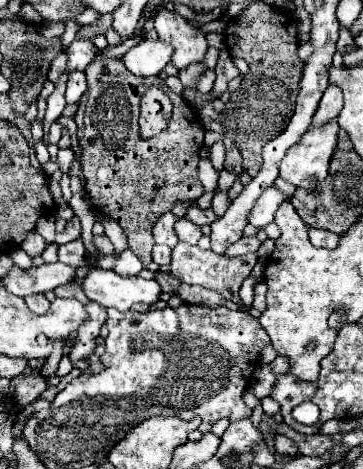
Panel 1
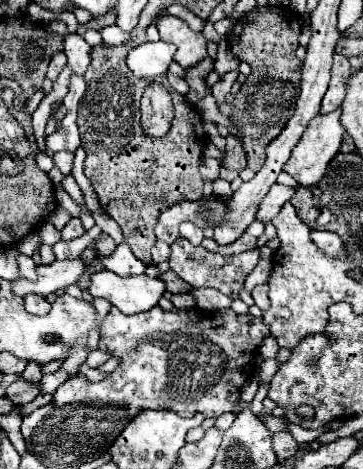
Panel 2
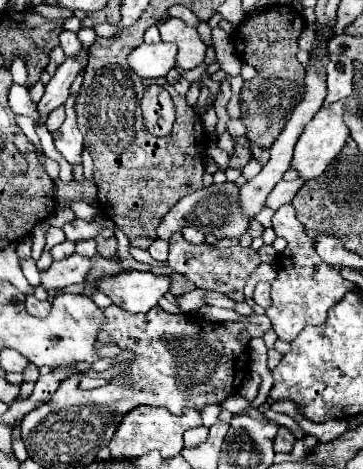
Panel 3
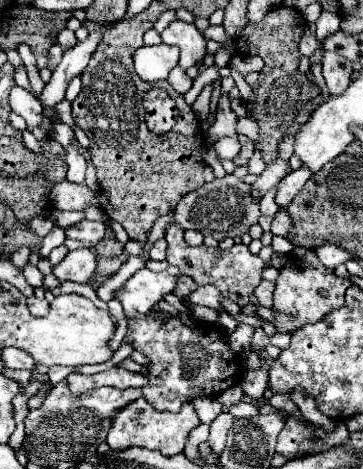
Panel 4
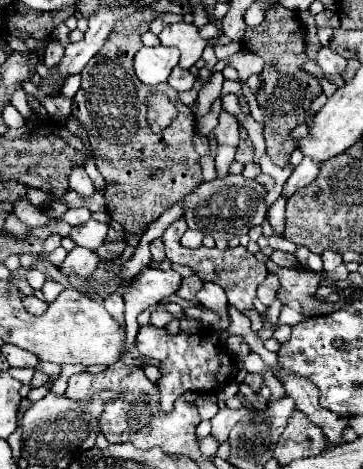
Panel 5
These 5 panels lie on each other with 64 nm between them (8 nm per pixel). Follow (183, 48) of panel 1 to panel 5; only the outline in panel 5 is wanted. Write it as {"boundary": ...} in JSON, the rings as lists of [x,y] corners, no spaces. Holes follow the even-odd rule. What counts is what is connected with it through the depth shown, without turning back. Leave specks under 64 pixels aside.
{"boundary":[[[186,22],[166,26],[160,32],[160,42],[164,46],[176,46],[182,52],[178,66],[186,70],[198,62],[198,58],[202,56],[202,50],[206,48],[206,40],[198,34],[198,28]]]}

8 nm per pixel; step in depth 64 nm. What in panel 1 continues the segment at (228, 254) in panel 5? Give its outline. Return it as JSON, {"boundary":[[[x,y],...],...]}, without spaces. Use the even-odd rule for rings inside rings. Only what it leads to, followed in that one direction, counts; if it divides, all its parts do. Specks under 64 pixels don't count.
{"boundary":[[[178,242],[178,246],[172,250],[172,262],[170,262],[170,274],[176,276],[184,284],[198,284],[208,290],[214,290],[222,294],[226,300],[232,300],[238,304],[242,310],[250,310],[250,306],[244,306],[244,302],[238,296],[238,290],[242,282],[250,276],[258,256],[254,252],[238,256],[238,258],[228,258],[228,256],[216,256],[212,250],[202,250],[198,246],[190,246],[184,242]]]}

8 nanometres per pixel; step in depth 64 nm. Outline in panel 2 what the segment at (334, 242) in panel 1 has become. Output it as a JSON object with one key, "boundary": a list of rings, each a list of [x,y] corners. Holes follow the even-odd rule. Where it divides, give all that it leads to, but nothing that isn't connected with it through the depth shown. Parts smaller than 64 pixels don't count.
{"boundary":[[[314,230],[310,234],[310,238],[326,254],[330,254],[330,256],[340,256],[342,254],[342,240],[334,232],[318,232],[318,230]]]}

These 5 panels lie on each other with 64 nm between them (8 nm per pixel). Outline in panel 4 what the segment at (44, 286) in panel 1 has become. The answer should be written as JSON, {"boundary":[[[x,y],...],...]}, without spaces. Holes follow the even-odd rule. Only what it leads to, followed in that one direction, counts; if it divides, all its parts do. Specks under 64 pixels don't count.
{"boundary":[[[70,250],[66,258],[52,266],[52,274],[60,282],[88,282],[96,270],[96,256],[92,250]]]}

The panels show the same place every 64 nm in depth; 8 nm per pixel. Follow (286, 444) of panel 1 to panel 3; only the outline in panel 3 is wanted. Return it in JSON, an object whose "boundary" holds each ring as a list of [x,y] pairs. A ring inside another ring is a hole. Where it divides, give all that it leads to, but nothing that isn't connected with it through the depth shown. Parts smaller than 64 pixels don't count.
{"boundary":[[[278,428],[278,434],[276,434],[276,440],[274,440],[274,452],[292,452],[292,446],[294,446],[296,438],[292,436],[292,432],[288,428]]]}

